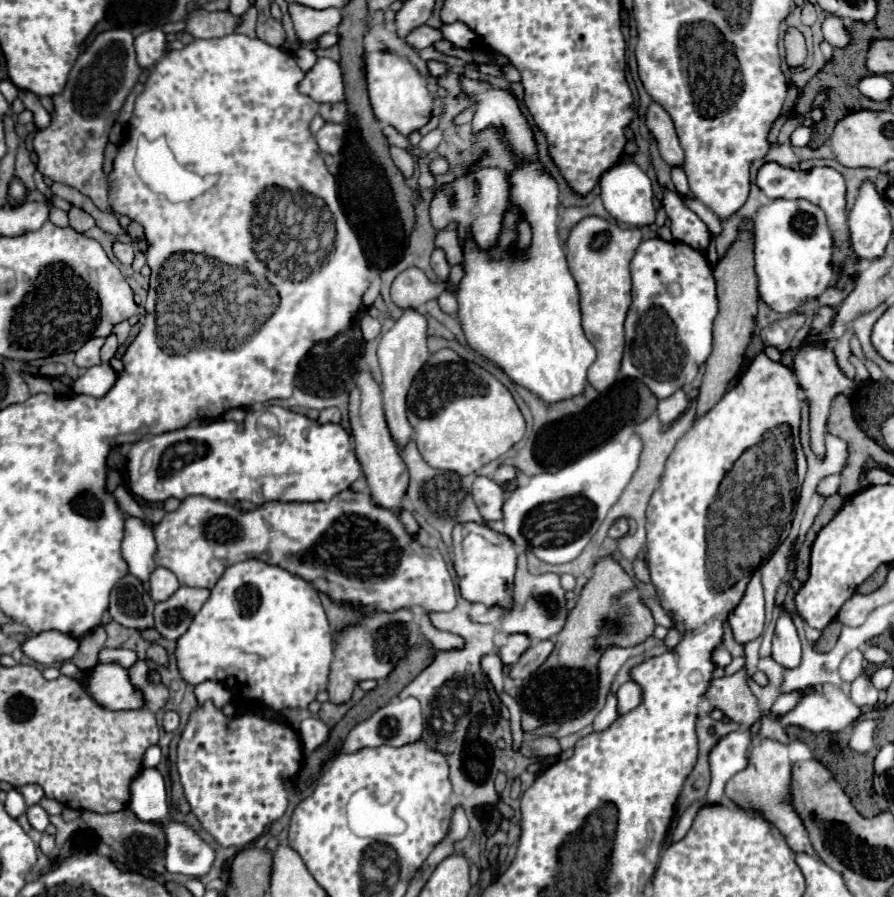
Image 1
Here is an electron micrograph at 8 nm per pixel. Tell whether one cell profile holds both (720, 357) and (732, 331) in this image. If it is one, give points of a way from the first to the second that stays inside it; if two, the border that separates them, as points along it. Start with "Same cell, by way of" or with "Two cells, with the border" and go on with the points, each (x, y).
Same cell, by way of (728, 344)

